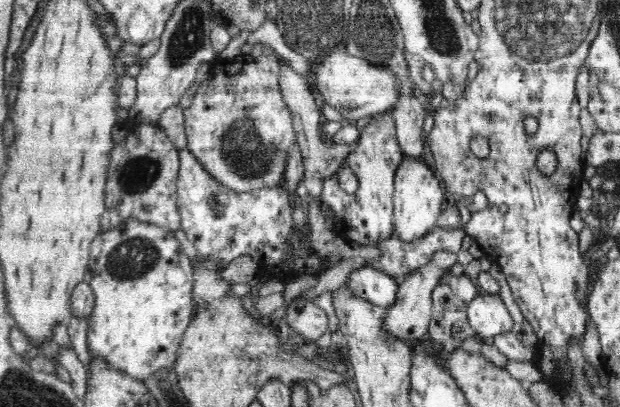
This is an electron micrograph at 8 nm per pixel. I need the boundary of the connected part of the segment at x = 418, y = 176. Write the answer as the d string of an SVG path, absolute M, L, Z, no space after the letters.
M405 156L394 176L393 234L404 243L412 243L426 236L436 226L442 212L444 190L433 170L422 160Z

